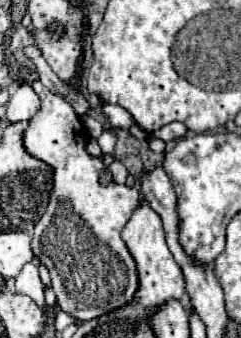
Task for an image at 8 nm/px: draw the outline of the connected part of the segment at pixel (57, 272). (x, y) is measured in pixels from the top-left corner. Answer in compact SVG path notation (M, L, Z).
M38 80L32 82L32 88L42 106L28 122L22 138L24 148L30 156L50 164L54 170L48 208L32 230L32 252L50 272L58 306L76 322L88 322L124 308L134 300L138 290L136 262L120 238L120 232L138 206L140 192L118 186L116 182L102 186L100 174L104 162L86 152L88 136L72 104L50 92Z

